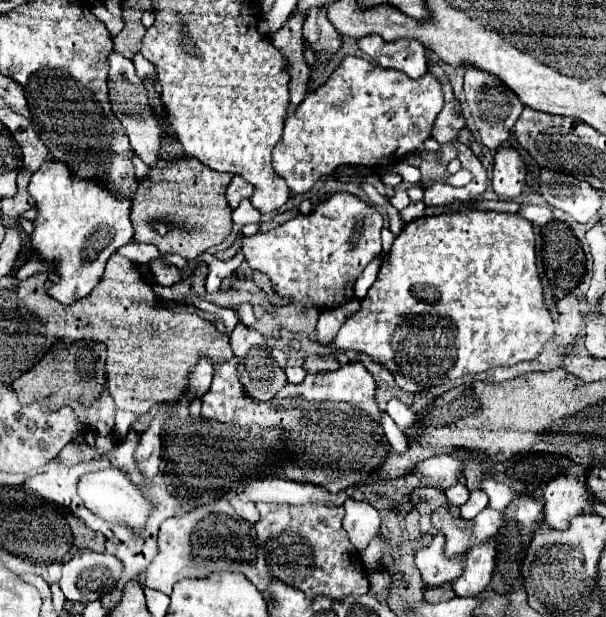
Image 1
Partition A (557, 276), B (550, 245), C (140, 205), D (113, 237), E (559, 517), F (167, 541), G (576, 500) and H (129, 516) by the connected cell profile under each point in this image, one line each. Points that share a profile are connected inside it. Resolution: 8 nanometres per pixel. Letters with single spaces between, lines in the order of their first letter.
A B
C
D
E G
F
H

